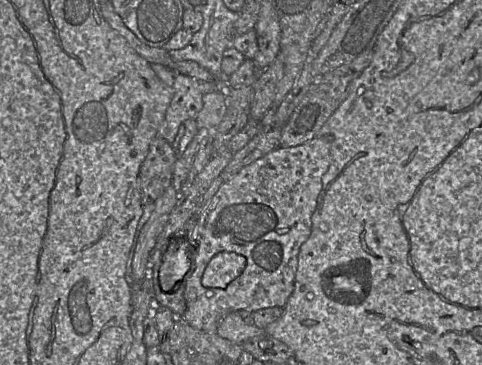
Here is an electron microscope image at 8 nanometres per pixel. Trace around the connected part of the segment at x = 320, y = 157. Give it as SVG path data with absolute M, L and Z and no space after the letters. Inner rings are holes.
M314 138L304 144L301 144L299 146L295 146L295 147L289 147L289 148L282 148L279 147L273 151L271 151L270 153L266 154L264 157L254 161L253 163L249 164L248 166L242 168L236 175L234 175L231 179L229 179L228 181L224 181L223 184L220 186L219 190L217 191L217 193L213 196L211 202L207 205L207 207L203 210L203 212L201 213L201 215L199 216L199 224L197 225L197 230L196 230L196 245L194 247L192 247L192 251L191 251L191 267L189 268L188 274L186 275L185 278L185 291L184 291L184 296L185 296L185 300L186 300L186 311L183 314L182 318L177 318L177 319L183 319L185 322L187 322L190 326L192 326L195 329L207 332L207 333L217 333L217 328L219 325L219 322L221 321L221 319L226 316L227 314L231 313L231 312L238 312L241 310L248 310L249 312L253 313L256 312L260 309L265 309L265 308L272 308L272 307L282 307L284 308L290 295L292 294L293 290L294 290L294 283L295 283L295 275L297 272L297 267L298 267L298 255L299 255L299 251L300 251L300 247L301 245L309 238L310 236L310 232L311 232L311 225L312 225L312 215L316 209L317 206L317 202L318 202L318 198L319 198L319 194L320 191L322 189L322 177L323 175L326 173L326 171L328 170L328 167L330 165L330 144L322 138ZM219 252L235 252L237 254L240 254L242 256L244 256L246 258L246 267L243 271L243 273L236 278L234 281L232 281L226 288L224 289L220 289L220 288L206 288L202 285L201 283L201 279L202 279L202 275L204 273L204 270L206 268L206 266L208 265L209 261Z

